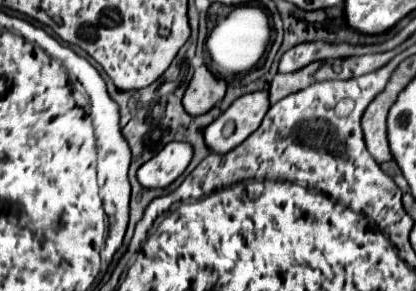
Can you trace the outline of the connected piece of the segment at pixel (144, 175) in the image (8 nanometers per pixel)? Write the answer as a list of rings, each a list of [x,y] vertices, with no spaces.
[[[183,142],[167,144],[157,156],[137,170],[137,180],[145,188],[165,188],[189,166],[193,148]]]

